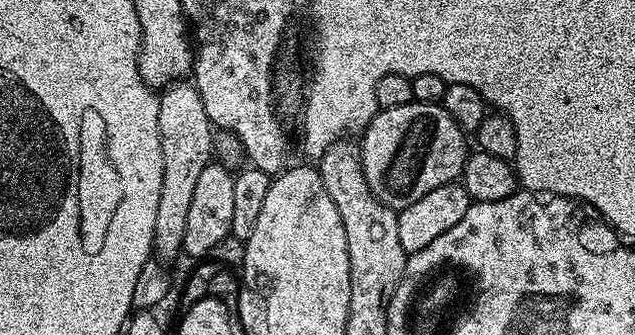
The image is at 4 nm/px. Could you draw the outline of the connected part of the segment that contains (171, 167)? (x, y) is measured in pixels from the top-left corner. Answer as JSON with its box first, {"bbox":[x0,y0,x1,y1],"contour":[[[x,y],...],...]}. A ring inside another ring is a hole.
{"bbox":[153,81,216,261],"contour":[[[179,81],[170,84],[158,95],[158,120],[160,121],[160,149],[162,150],[162,184],[160,185],[160,206],[156,208],[156,229],[154,230],[154,249],[153,254],[157,256],[159,260],[171,261],[177,255],[183,254],[182,246],[184,245],[184,228],[188,221],[188,209],[192,205],[192,196],[196,189],[196,184],[200,177],[200,172],[209,165],[212,161],[212,156],[216,151],[216,128],[213,123],[210,122],[208,113],[204,110],[204,101],[200,101],[200,93],[195,89],[193,82]]]}

